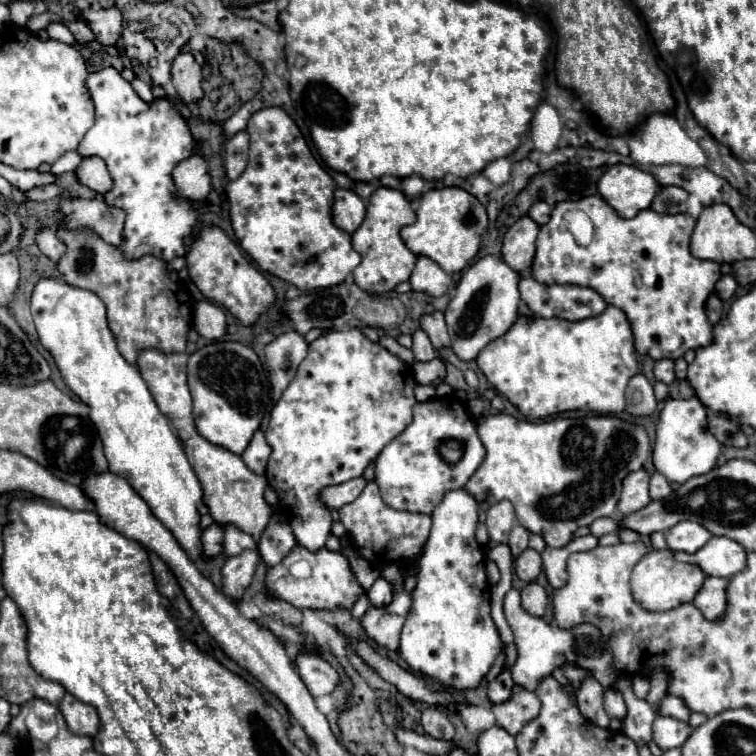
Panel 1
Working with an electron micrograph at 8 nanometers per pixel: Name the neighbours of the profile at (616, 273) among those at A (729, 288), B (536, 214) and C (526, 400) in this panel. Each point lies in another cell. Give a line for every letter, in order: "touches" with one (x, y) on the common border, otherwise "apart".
A: touches (715, 284)
B: touches (549, 218)
C: touches (629, 325)

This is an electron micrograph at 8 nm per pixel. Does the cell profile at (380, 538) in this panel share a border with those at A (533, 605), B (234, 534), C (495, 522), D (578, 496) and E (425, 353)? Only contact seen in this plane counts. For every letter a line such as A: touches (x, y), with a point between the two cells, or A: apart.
A: apart
B: apart
C: apart
D: apart
E: apart

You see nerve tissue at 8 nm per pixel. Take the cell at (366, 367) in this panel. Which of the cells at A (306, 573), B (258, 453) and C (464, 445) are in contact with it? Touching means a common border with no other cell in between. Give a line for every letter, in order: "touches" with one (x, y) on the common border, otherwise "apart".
A: touches (308, 549)
B: touches (270, 450)
C: touches (399, 434)

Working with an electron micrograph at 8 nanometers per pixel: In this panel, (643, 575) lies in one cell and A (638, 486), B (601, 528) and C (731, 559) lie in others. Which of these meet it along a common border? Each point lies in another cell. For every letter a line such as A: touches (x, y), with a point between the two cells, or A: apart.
A: apart
B: apart
C: touches (690, 562)

